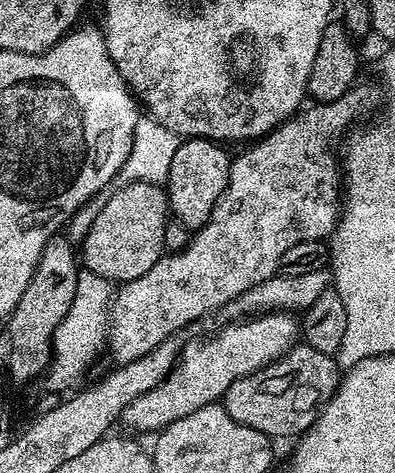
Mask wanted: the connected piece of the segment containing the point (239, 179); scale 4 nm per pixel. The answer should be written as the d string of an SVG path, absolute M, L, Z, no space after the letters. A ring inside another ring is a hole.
M354 86L333 103L314 102L309 105L313 107L306 106L292 119L285 120L280 127L246 146L249 148L238 159L236 156L230 162L227 189L219 197L215 209L211 209L209 220L192 232L189 246L182 251L162 255L158 263L143 273L143 277L135 277L135 281L122 283L116 288L113 305L109 309L107 344L108 354L113 354L114 364L143 357L161 342L181 333L188 323L212 311L220 312L233 298L278 274L281 258L287 249L303 241L328 240L337 227L343 206L343 171L339 166L339 144L343 132L361 121L356 119L363 118L365 107L373 103L368 89L361 86Z

